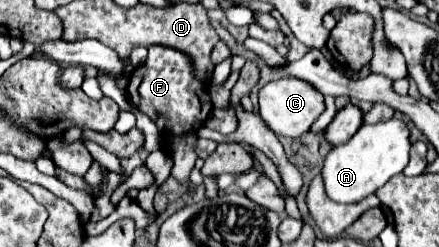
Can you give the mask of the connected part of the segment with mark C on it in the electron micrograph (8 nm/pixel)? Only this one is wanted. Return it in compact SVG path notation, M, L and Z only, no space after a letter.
M281 77L277 81L267 83L259 91L259 113L267 123L267 127L277 135L285 135L285 137L303 135L305 131L309 131L313 121L323 113L323 109L325 109L323 95L317 89L313 89L313 85L309 85L307 81L295 77Z

